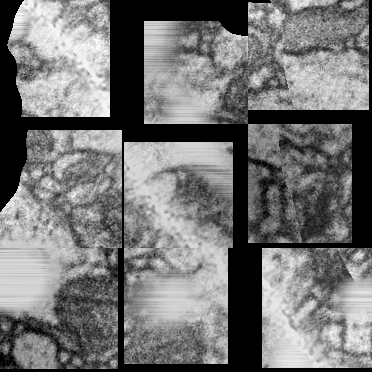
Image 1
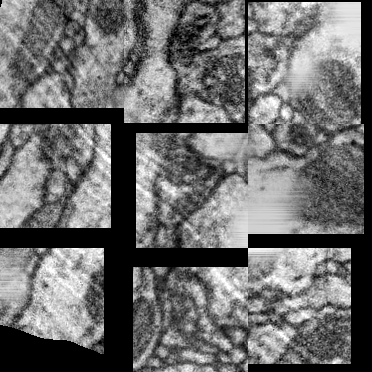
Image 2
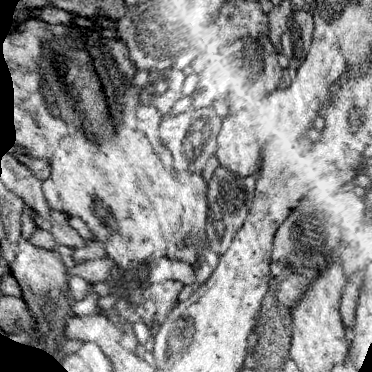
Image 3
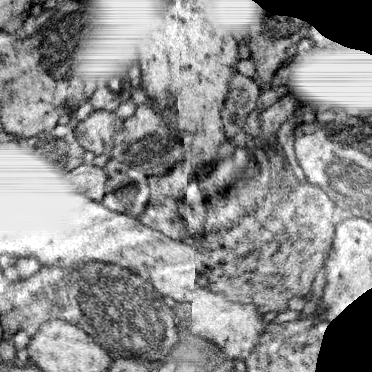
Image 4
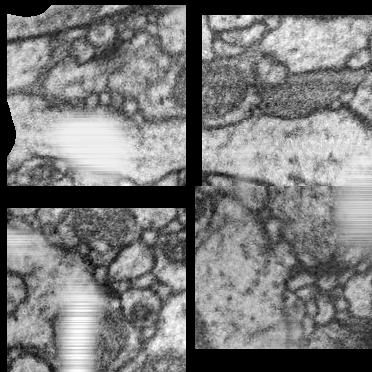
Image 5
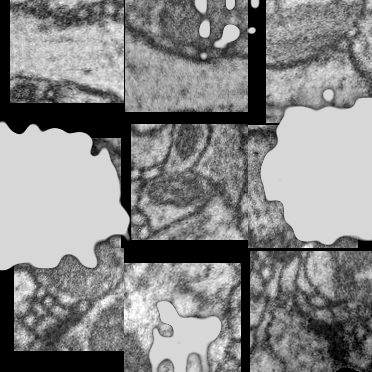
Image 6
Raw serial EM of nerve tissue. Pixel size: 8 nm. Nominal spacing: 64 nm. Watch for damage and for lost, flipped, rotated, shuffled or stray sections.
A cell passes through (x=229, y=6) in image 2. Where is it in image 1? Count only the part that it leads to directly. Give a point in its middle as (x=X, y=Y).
(x=80, y=195)

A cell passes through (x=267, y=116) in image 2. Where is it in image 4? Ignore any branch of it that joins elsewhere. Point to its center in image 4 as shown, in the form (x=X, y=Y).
(x=96, y=132)

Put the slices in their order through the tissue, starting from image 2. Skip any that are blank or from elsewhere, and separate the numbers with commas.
2, 3, 1, 5, 6, 4

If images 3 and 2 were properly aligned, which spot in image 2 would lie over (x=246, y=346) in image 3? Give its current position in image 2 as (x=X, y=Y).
(x=43, y=258)

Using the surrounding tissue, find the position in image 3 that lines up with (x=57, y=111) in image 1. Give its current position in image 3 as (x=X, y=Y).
(x=337, y=43)

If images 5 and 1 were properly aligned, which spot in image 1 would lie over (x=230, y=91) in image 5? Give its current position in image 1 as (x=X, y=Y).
(x=251, y=57)

